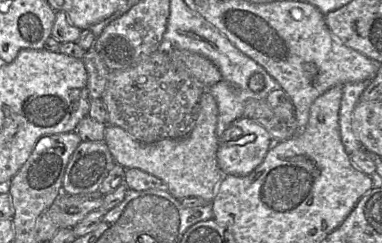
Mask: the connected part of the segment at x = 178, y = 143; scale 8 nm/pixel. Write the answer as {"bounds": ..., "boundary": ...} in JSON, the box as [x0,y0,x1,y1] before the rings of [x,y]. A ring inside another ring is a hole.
{"bounds":[105,90,224,203],"boundary":[[[207,90],[200,100],[200,112],[195,128],[181,138],[164,138],[152,143],[140,142],[125,129],[116,125],[107,125],[105,142],[115,163],[125,169],[137,168],[150,173],[166,184],[166,190],[175,198],[198,197],[211,203],[224,174],[219,167],[217,151],[220,145],[217,136],[218,105]]]}

